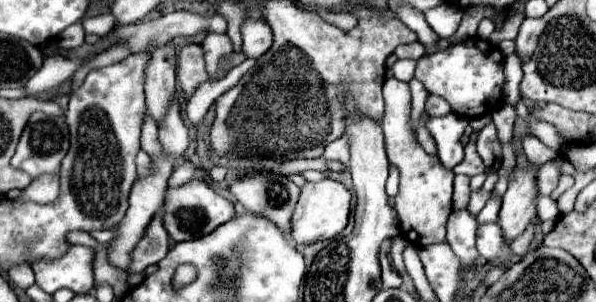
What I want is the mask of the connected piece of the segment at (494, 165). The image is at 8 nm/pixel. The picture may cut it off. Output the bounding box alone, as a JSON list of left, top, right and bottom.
[478,125,502,175]

